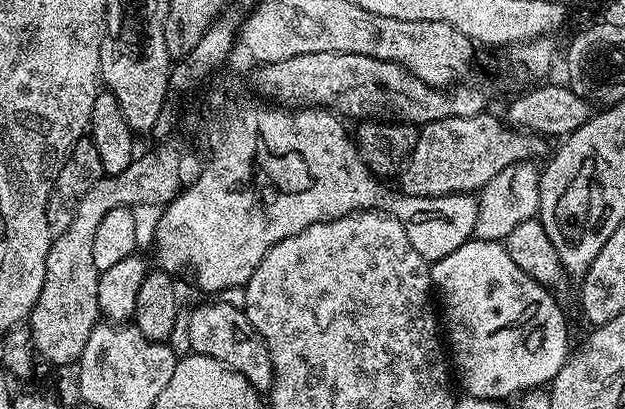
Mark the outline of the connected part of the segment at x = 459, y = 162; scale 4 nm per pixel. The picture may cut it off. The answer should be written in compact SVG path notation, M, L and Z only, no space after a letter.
M485 111L468 118L449 116L421 125L416 146L402 165L401 191L408 196L449 196L451 192L474 194L492 182L504 166L547 155L547 141L541 135L509 127L499 117L498 121L490 115Z

